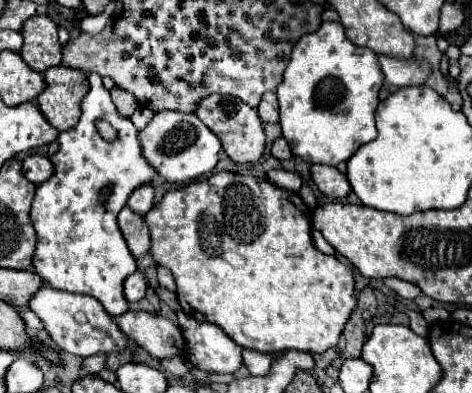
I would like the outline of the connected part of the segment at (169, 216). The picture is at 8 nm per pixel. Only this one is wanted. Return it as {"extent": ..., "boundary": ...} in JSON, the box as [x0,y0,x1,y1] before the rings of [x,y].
{"extent":[145,171,357,353],"boundary":[[[217,171],[203,181],[193,181],[185,187],[179,187],[179,189],[165,193],[161,203],[155,205],[145,215],[145,223],[149,225],[149,231],[151,231],[151,255],[153,255],[155,263],[171,269],[171,273],[175,277],[177,299],[179,299],[181,309],[187,315],[191,315],[193,319],[219,325],[243,349],[253,349],[253,351],[261,351],[261,353],[279,353],[279,351],[289,351],[289,349],[307,351],[307,353],[323,353],[323,351],[337,345],[339,335],[343,333],[349,315],[357,307],[353,269],[347,263],[339,261],[337,257],[321,253],[313,245],[311,209],[305,205],[305,201],[301,199],[299,193],[281,189],[281,187],[269,183],[267,179],[259,179],[253,175],[239,175],[239,173],[231,173],[231,171]]]}

